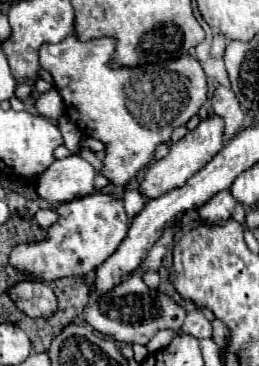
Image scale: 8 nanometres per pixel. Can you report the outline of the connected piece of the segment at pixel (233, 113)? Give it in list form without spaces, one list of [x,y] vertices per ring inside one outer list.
[[[217,86],[211,102],[213,102],[215,114],[225,120],[225,140],[229,140],[231,136],[235,136],[235,132],[239,130],[239,126],[243,122],[243,110],[241,110],[233,90],[225,88],[225,86]]]

